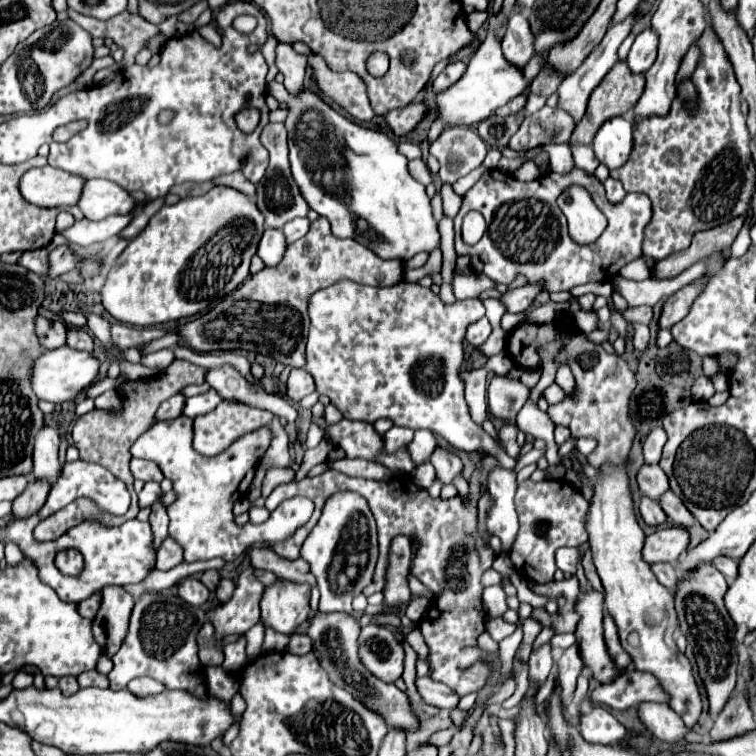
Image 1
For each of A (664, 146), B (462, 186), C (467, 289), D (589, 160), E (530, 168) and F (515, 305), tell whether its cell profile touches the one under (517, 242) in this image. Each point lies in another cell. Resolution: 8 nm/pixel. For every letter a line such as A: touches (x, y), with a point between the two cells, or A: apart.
A: touches (650, 215)
B: touches (474, 183)
C: touches (484, 275)
D: touches (584, 171)
E: touches (523, 180)
F: touches (537, 284)

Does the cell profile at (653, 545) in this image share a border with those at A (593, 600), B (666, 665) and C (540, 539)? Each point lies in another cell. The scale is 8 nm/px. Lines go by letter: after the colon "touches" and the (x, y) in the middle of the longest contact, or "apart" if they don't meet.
A: apart
B: touches (642, 552)
C: apart

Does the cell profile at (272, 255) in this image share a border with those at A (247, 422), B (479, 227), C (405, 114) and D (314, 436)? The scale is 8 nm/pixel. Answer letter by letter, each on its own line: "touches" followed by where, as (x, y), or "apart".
A: apart
B: apart
C: apart
D: apart

